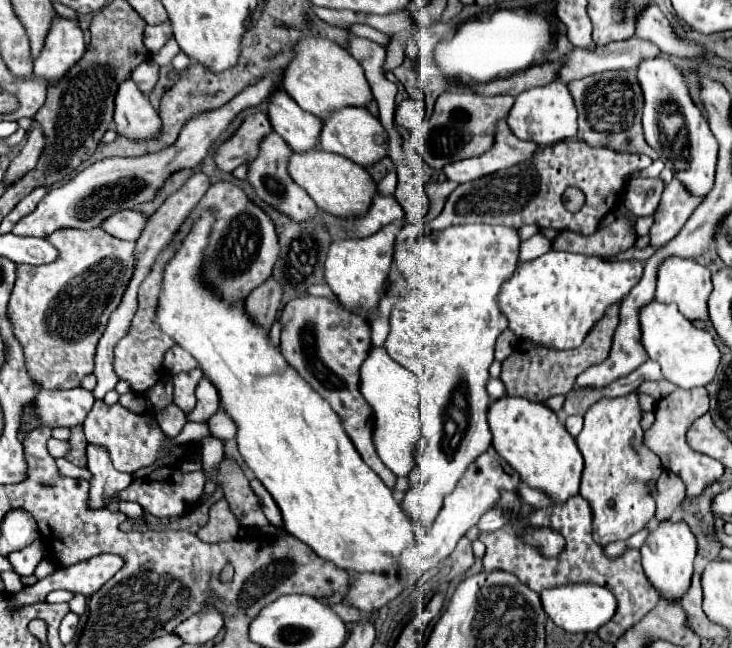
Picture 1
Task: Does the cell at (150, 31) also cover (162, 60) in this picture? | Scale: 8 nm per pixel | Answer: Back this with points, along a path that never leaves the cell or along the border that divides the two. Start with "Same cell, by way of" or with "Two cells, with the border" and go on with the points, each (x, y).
Two cells, with the border (154, 57), (157, 55), (157, 52), (159, 52), (159, 50), (161, 50), (161, 48), (167, 43), (167, 40), (169, 40), (169, 38), (173, 35)

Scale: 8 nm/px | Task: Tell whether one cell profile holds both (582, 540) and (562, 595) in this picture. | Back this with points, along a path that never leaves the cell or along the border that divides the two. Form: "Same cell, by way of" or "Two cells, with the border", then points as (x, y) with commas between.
Two cells, with the border (539, 593), (543, 592), (543, 590), (549, 590), (549, 588), (576, 583), (593, 583), (594, 585), (605, 587), (617, 599), (617, 613), (613, 618)

